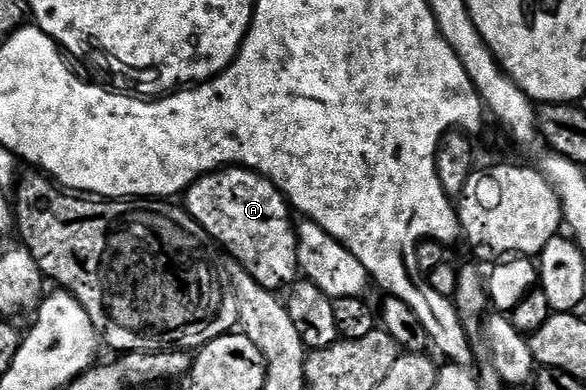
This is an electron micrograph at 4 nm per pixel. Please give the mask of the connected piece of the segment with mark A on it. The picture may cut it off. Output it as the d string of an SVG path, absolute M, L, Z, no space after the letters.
M244 166L215 170L211 174L204 174L185 191L183 206L208 232L214 243L230 259L238 261L263 288L277 292L280 291L280 286L288 287L298 277L295 218L285 195L281 193L281 187L270 178L264 178L262 174L257 174L253 170L246 170Z

